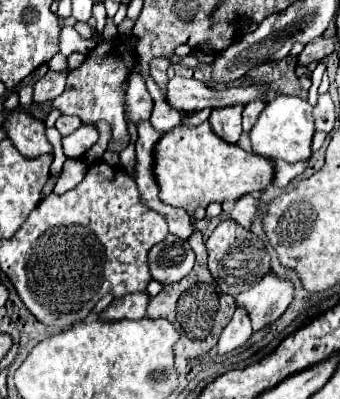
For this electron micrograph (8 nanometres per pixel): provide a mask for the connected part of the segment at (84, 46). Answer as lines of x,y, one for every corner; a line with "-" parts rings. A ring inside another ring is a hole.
70,26
63,27
60,34
60,53
68,57
71,53
77,52
87,55
96,46
92,39
84,39

